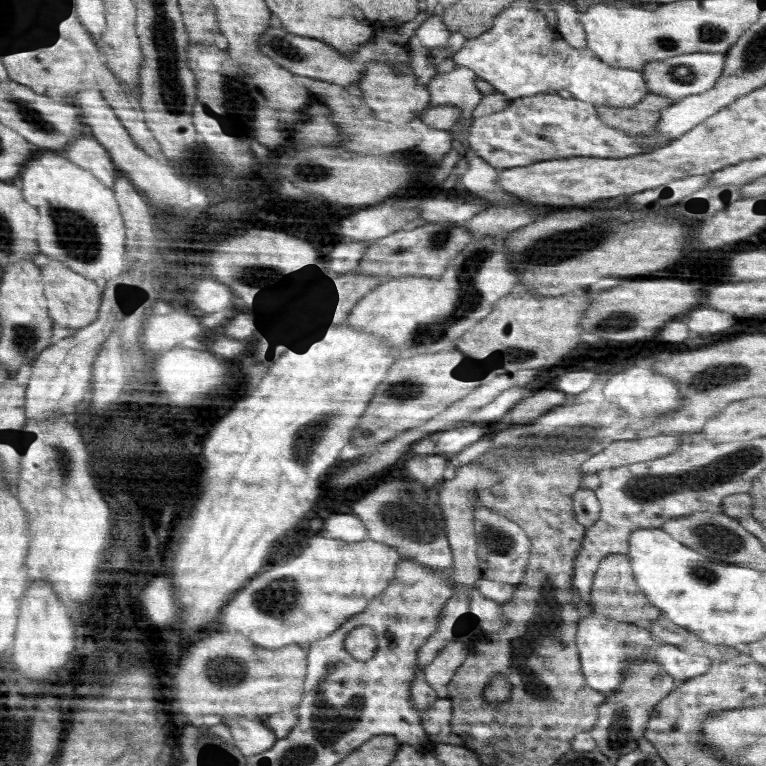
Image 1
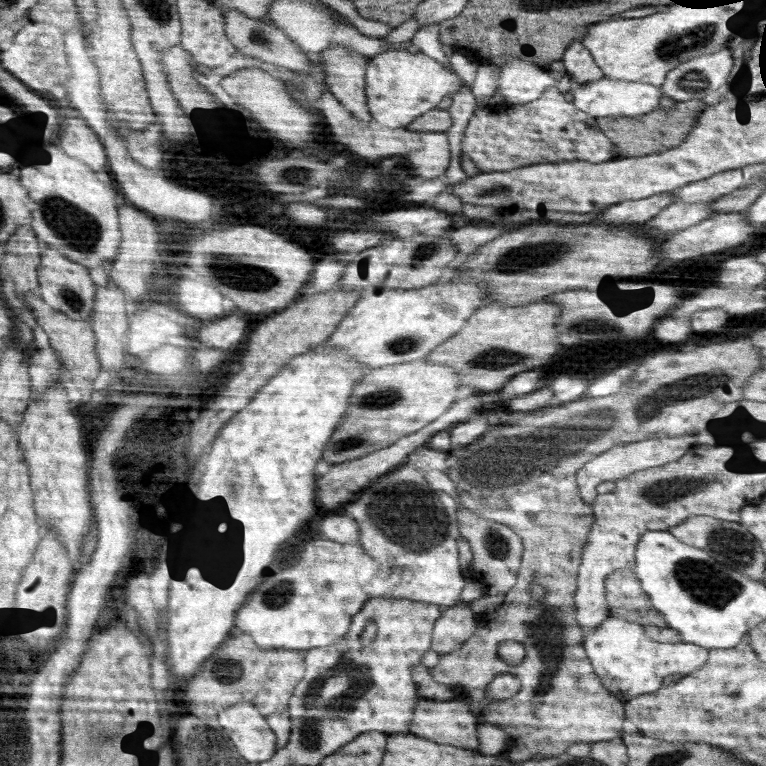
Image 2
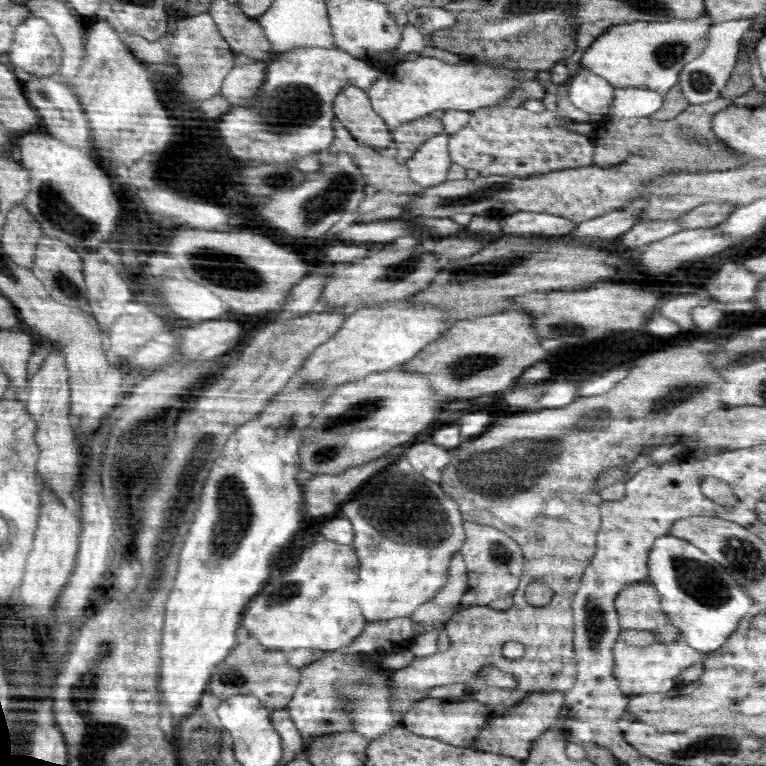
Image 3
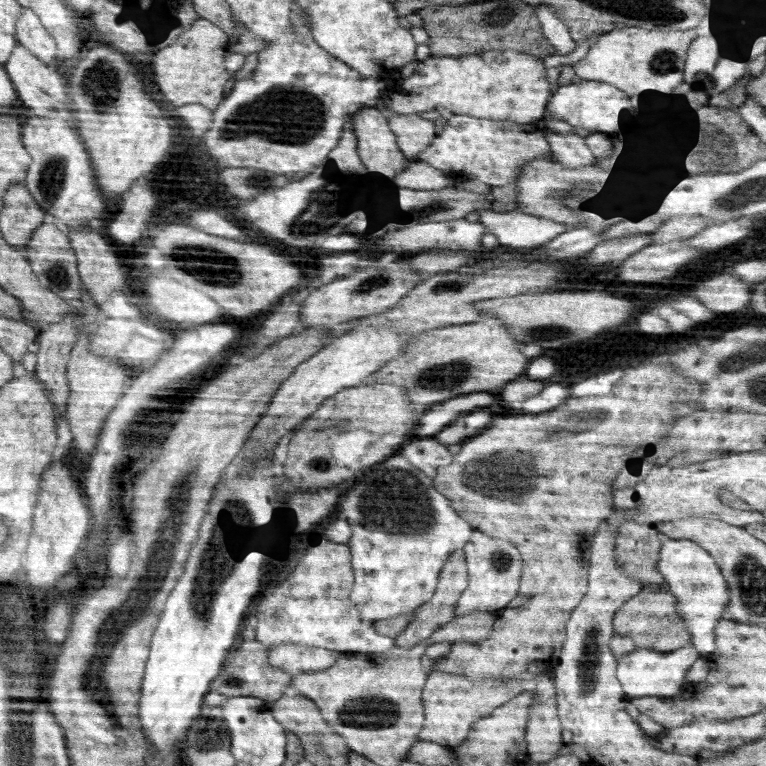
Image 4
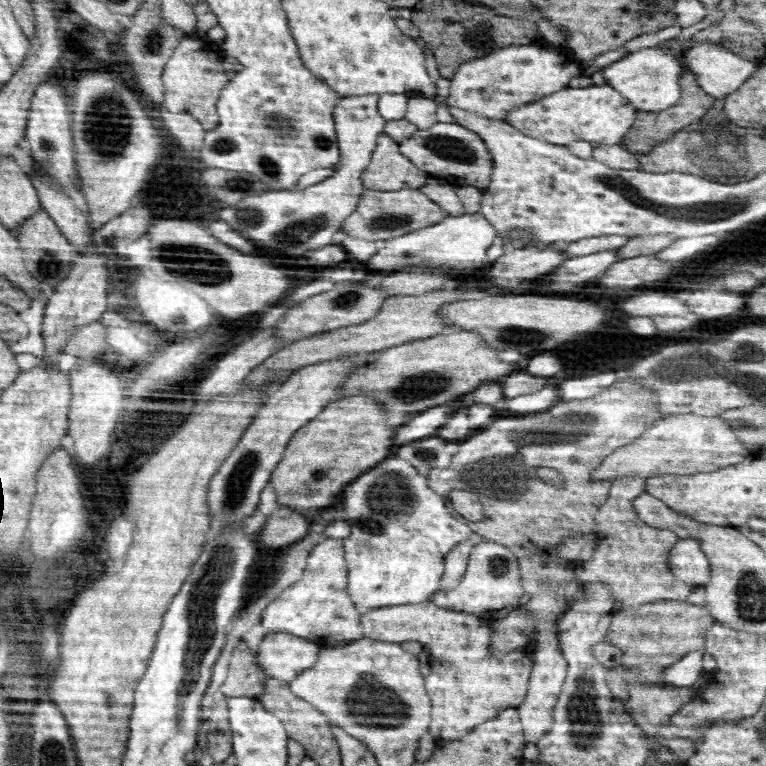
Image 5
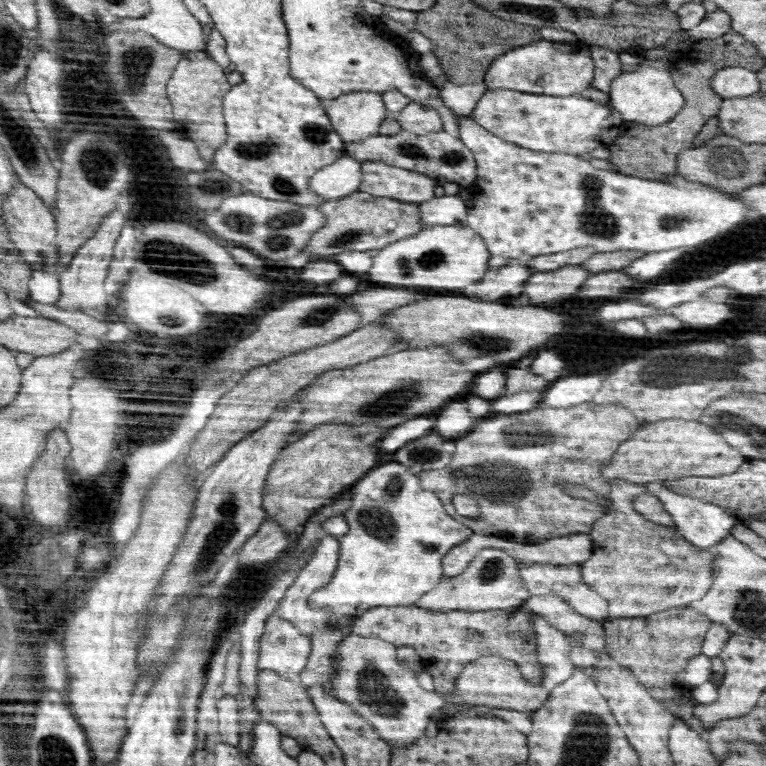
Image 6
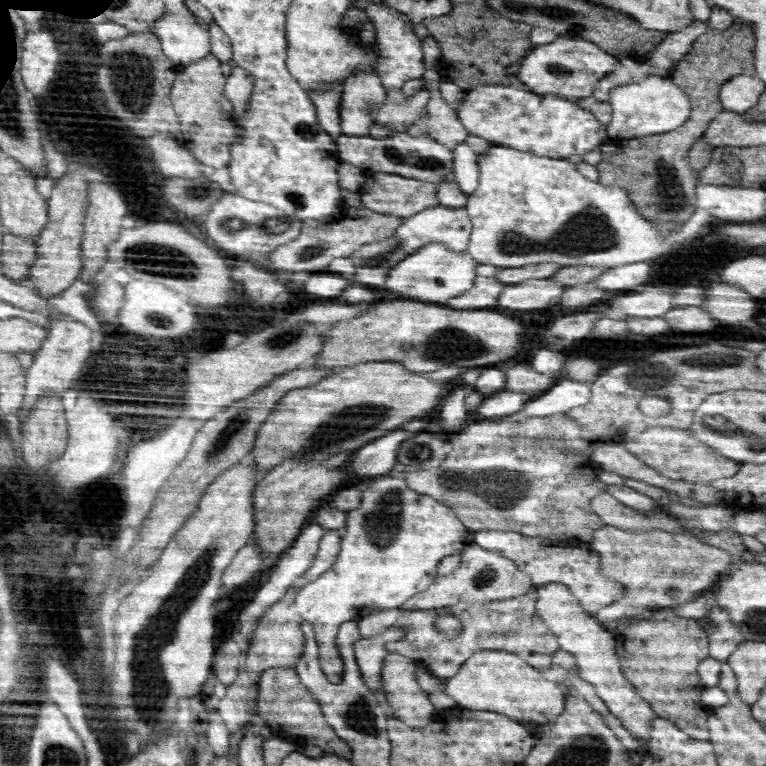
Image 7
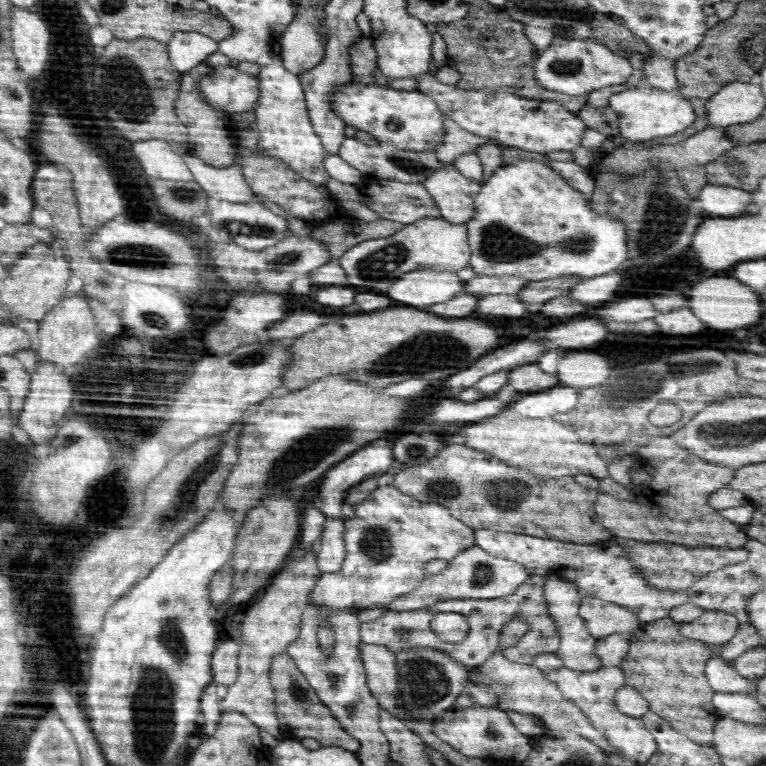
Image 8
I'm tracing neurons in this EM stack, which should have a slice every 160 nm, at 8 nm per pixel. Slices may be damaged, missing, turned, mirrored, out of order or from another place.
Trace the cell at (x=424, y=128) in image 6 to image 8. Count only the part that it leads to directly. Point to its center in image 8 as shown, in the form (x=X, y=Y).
(x=457, y=141)

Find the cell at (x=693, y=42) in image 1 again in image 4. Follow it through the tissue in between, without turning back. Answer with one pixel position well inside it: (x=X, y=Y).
(x=641, y=62)

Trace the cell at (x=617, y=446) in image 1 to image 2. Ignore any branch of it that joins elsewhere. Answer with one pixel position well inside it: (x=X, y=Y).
(x=598, y=477)

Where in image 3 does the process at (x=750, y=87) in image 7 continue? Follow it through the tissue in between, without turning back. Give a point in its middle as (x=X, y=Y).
(x=702, y=80)

